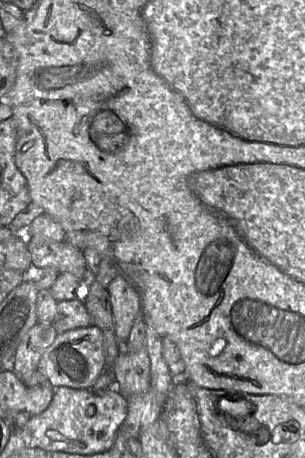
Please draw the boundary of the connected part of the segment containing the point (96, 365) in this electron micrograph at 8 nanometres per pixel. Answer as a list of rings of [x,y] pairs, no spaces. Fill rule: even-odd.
[[[94,325],[58,334],[51,346],[43,353],[38,365],[38,371],[48,379],[53,388],[91,390],[105,370],[104,335]]]

